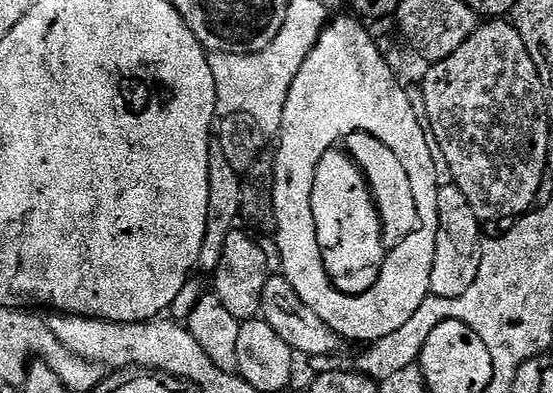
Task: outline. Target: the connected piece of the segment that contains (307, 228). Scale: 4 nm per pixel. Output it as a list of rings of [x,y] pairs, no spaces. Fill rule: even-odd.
[[[332,19],[323,33],[319,36],[315,49],[305,58],[297,78],[293,78],[293,86],[289,90],[289,98],[285,102],[285,114],[281,118],[281,130],[277,137],[279,153],[274,153],[275,161],[275,218],[273,228],[279,231],[279,260],[283,263],[282,275],[301,294],[301,302],[318,314],[321,322],[329,326],[344,341],[363,340],[370,342],[385,338],[385,334],[393,334],[400,326],[405,326],[413,314],[417,314],[417,306],[425,302],[429,295],[430,274],[433,269],[434,244],[437,242],[438,206],[437,198],[441,187],[440,173],[436,171],[433,160],[432,141],[425,138],[425,130],[421,130],[413,106],[409,103],[406,87],[401,86],[392,68],[383,58],[377,45],[371,41],[371,36],[362,28],[360,21]],[[351,128],[367,128],[367,132],[375,132],[375,136],[383,136],[391,148],[395,148],[395,155],[403,160],[404,167],[409,171],[409,185],[413,190],[414,201],[422,216],[422,231],[417,231],[402,248],[394,255],[389,254],[383,279],[376,284],[374,292],[369,292],[360,299],[348,299],[336,295],[327,284],[324,267],[321,262],[319,249],[316,248],[315,223],[310,213],[311,193],[311,164],[319,160],[319,152],[335,140],[335,136],[343,136],[343,132],[351,132]]]

